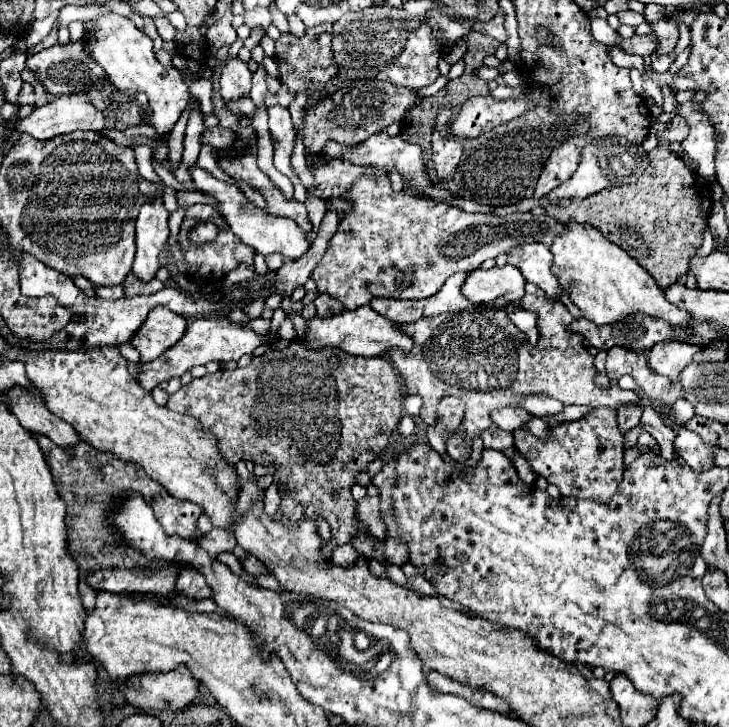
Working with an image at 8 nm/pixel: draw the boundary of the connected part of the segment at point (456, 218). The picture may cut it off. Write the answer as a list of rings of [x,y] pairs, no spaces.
[[[389,175],[373,179],[361,177],[349,191],[345,191],[341,197],[329,199],[327,203],[337,211],[339,227],[321,263],[317,263],[313,269],[311,279],[317,283],[317,293],[329,293],[331,297],[339,299],[345,309],[369,305],[371,297],[427,299],[435,295],[443,287],[445,279],[453,273],[469,273],[485,259],[507,253],[509,249],[517,247],[517,243],[545,243],[549,247],[557,235],[565,233],[565,225],[559,219],[553,219],[549,213],[511,213],[505,217],[465,213],[459,207],[413,197],[405,191],[393,191]]]

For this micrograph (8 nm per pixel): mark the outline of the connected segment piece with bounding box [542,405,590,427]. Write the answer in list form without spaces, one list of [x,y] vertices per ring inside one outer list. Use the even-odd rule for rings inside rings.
[[[578,405],[565,406],[563,408],[563,411],[561,411],[561,413],[558,413],[557,415],[554,415],[554,416],[544,417],[542,419],[550,427],[554,427],[558,423],[578,420],[584,417],[589,411],[590,411],[590,408],[587,406],[578,406]]]

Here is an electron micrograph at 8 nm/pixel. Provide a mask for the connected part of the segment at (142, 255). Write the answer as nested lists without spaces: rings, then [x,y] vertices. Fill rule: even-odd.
[[[161,199],[147,201],[137,217],[137,253],[133,263],[133,275],[141,283],[149,283],[155,279],[157,271],[161,269],[159,253],[165,249],[169,239],[167,227],[169,211],[163,207]]]

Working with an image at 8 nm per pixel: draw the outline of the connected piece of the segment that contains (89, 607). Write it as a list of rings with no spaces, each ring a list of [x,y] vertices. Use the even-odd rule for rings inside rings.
[[[80,581],[78,585],[79,592],[81,593],[81,600],[86,612],[90,613],[95,607],[96,591],[93,587],[88,586],[85,581]]]

